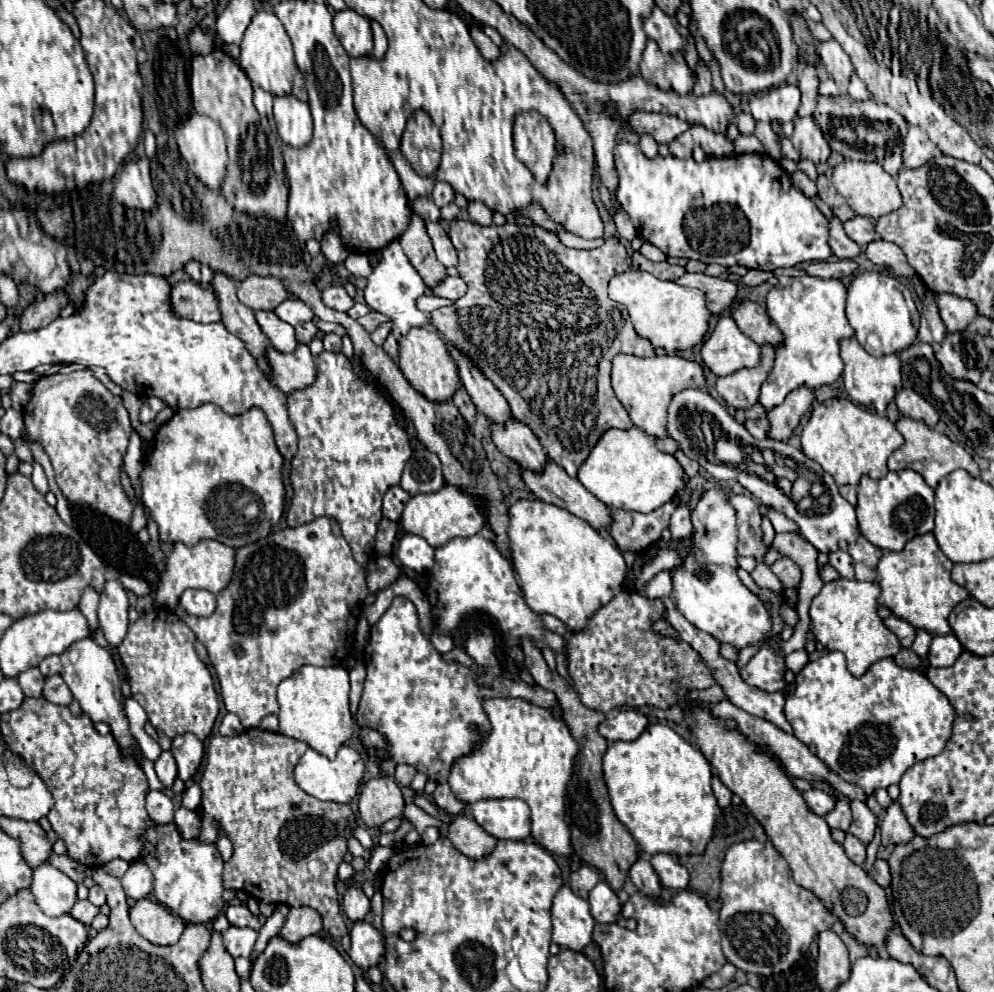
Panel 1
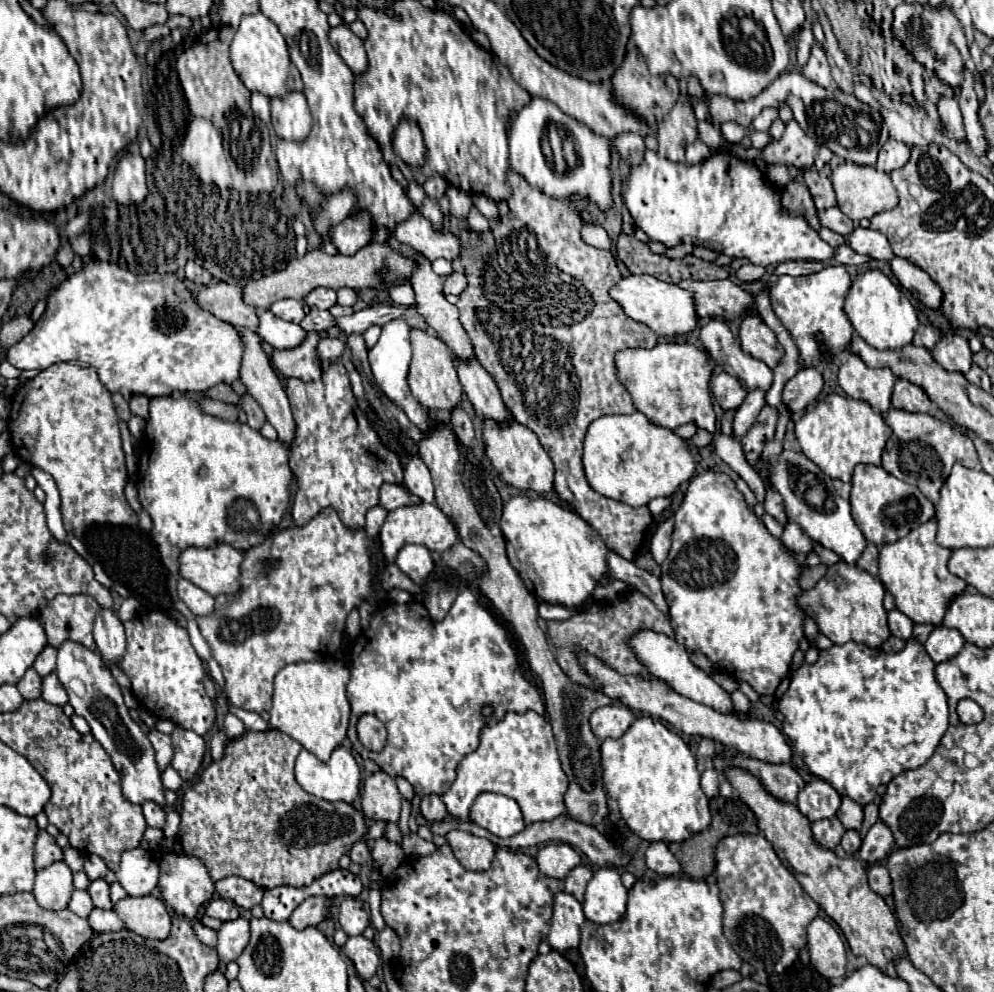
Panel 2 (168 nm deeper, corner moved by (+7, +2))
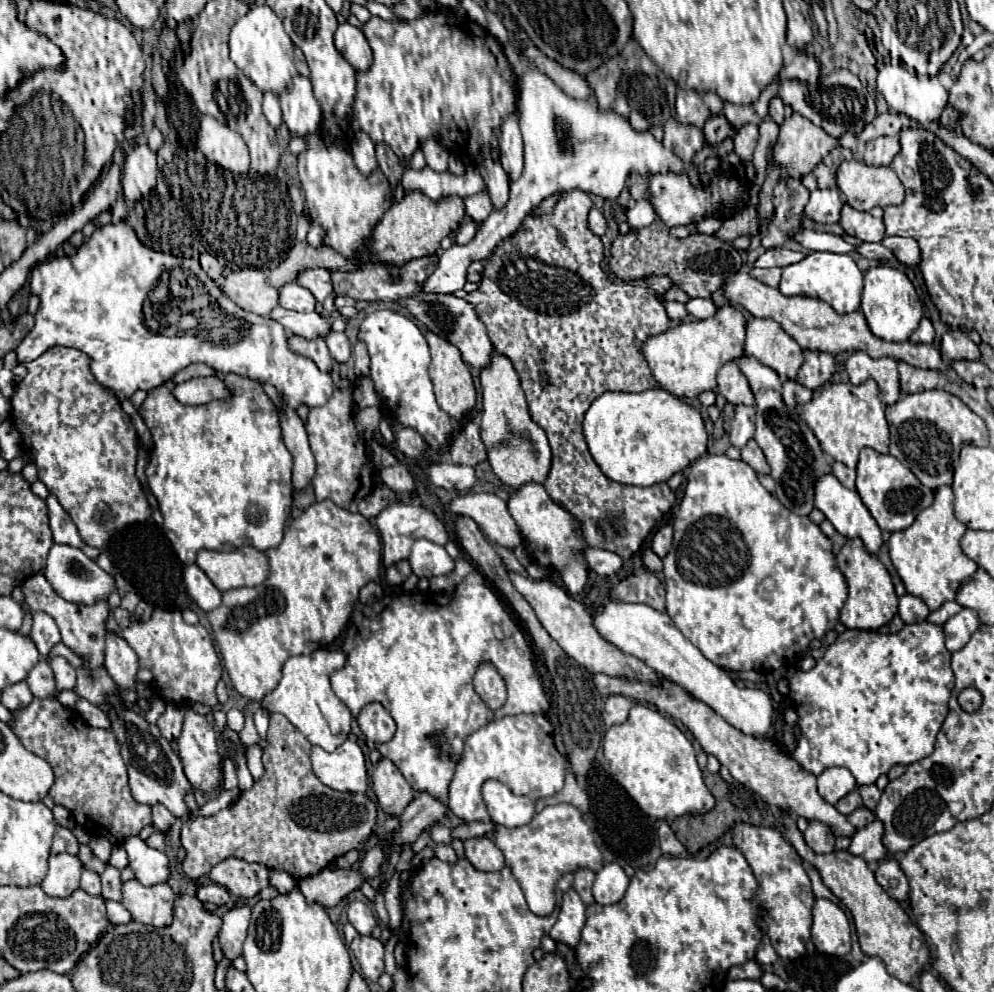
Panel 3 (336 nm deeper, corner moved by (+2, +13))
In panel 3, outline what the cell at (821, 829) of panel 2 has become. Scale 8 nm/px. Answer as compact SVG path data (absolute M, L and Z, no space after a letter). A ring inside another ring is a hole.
M810 822L808 830L804 832L804 840L816 854L830 854L834 850L834 840L836 838L826 824Z

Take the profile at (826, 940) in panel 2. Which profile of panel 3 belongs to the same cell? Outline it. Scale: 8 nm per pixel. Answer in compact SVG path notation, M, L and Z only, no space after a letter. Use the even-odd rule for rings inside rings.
M814 900L812 942L824 954L846 956L850 952L850 922L844 910L832 900Z

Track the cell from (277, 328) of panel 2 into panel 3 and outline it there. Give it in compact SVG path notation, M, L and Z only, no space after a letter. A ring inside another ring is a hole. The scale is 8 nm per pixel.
M276 306L270 314L270 318L278 320L288 332L304 336L308 340L314 338L326 338L330 332L330 320L320 316L318 312L308 312L308 314L300 314L300 312L292 312L286 310L282 306Z

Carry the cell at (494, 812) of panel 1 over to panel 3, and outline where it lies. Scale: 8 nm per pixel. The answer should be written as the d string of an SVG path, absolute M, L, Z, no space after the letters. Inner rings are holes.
M486 780L482 784L482 798L490 818L496 824L508 828L524 826L536 814L534 802L528 796L516 796L510 788L506 788L506 784L498 780Z

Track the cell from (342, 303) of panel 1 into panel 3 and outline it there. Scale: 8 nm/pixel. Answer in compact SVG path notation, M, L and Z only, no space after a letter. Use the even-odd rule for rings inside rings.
M304 268L302 272L298 272L296 282L300 286L308 288L320 304L332 292L332 280L330 280L330 274L326 268Z

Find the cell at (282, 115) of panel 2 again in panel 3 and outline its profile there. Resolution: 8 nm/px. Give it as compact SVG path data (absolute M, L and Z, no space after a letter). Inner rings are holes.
M294 76L290 90L280 94L284 122L296 136L306 136L322 126L322 110L312 94L312 84L304 76Z

